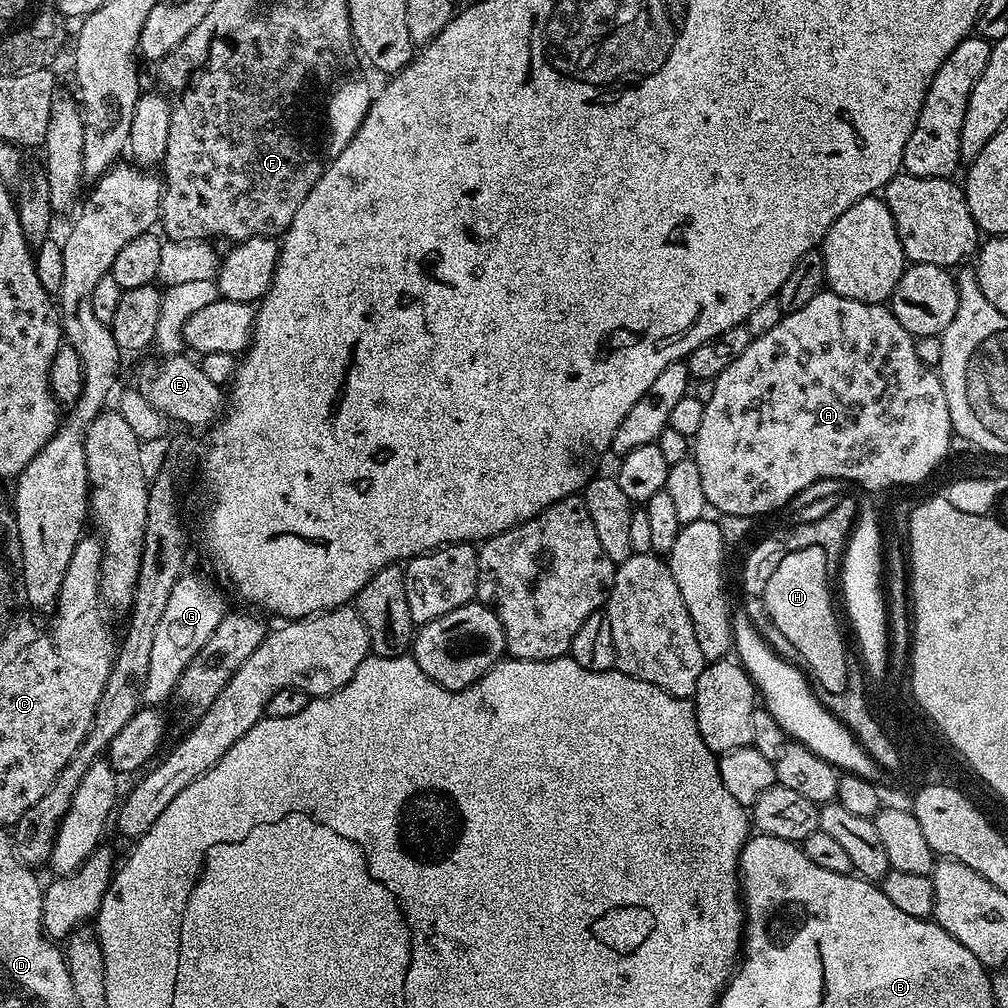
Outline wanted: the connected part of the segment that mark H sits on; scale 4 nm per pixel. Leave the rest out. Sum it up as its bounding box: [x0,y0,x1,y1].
[764,546,847,691]

